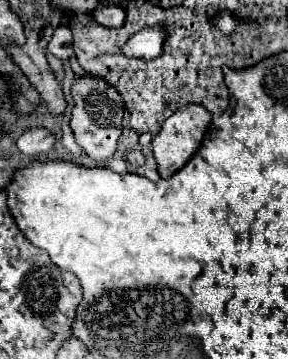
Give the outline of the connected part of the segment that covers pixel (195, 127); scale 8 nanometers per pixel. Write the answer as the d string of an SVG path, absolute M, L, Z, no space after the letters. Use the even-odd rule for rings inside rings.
M187 105L187 107L179 109L179 111L175 111L163 123L161 131L157 135L153 135L153 141L151 141L153 155L157 159L157 171L159 171L161 179L171 177L179 167L183 167L191 159L191 155L195 153L199 141L203 139L203 133L209 127L209 123L211 123L211 115L201 105Z

